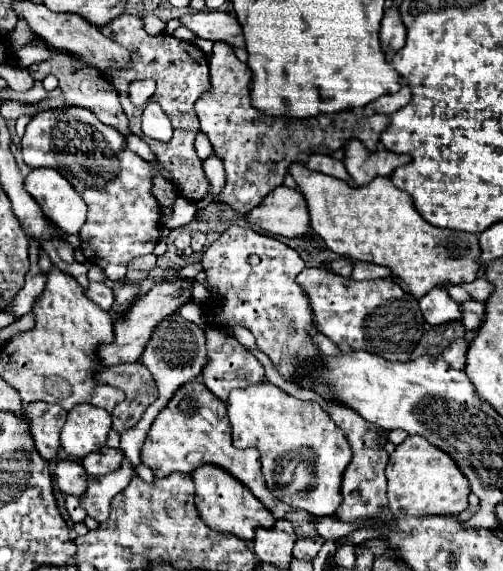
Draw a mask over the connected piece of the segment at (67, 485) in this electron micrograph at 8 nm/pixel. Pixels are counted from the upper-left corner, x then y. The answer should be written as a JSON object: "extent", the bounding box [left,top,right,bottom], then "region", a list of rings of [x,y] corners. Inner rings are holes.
{"extent":[55,460,87,498],"region":[[[59,460],[55,466],[55,482],[63,494],[73,494],[75,498],[81,498],[85,494],[85,482],[87,482],[85,468],[81,464],[75,464],[71,460]]]}

